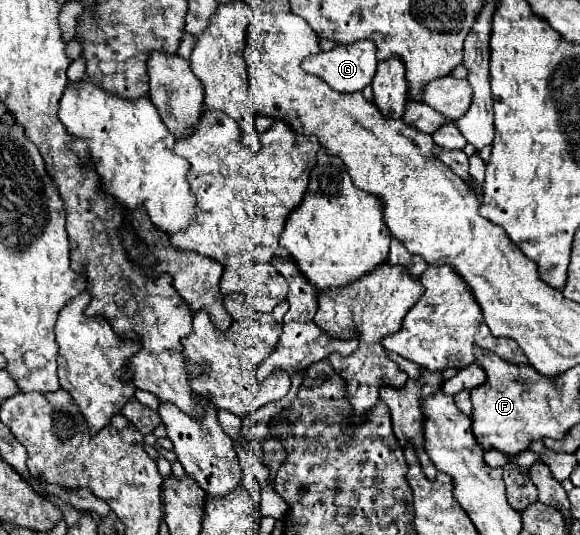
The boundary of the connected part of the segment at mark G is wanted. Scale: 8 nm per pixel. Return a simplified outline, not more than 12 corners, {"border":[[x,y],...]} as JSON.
{"border":[[357,40],[309,56],[303,68],[333,90],[371,84],[377,50]]}

